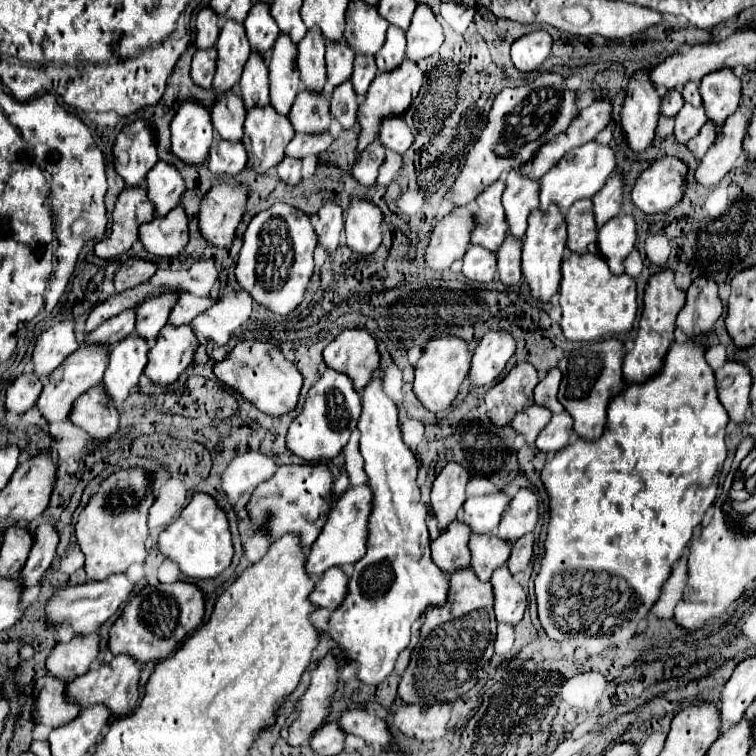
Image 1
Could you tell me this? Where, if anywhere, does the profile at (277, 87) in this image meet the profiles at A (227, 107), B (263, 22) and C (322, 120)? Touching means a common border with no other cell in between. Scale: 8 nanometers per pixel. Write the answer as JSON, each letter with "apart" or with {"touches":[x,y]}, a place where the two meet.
{"A":"apart","B":{"touches":[272,46]},"C":{"touches":[293,102]}}

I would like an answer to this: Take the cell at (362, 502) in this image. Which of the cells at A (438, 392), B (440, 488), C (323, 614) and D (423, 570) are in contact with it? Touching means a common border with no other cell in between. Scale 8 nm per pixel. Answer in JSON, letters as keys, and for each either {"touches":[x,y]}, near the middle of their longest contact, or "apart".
{"A":"apart","B":"apart","C":{"touches":[327,570]},"D":{"touches":[367,522]}}

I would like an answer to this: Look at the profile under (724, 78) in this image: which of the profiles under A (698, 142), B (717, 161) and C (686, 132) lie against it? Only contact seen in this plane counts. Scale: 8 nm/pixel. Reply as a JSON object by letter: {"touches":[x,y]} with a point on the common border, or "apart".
{"A":{"touches":[713,124]},"B":{"touches":[728,117]},"C":{"touches":[704,112]}}

